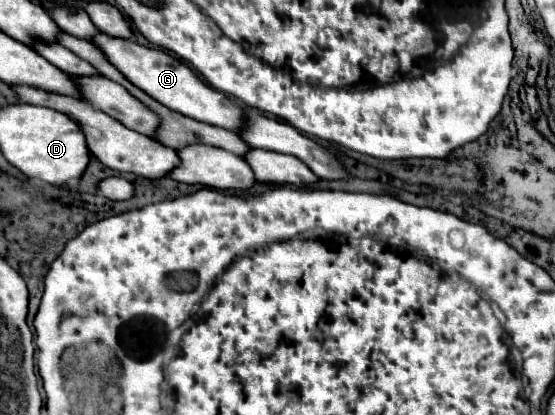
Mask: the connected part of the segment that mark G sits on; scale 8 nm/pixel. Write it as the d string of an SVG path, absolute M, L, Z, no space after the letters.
M98 34L94 38L94 44L108 56L112 64L116 64L124 72L124 76L128 76L132 84L140 86L146 94L152 94L152 98L156 98L158 102L164 102L164 106L168 106L170 110L188 114L190 118L196 118L200 122L208 122L212 126L220 126L232 132L240 132L244 128L246 114L238 104L234 104L224 92L218 92L208 84L204 84L192 68L182 64L178 58L166 54L164 50L140 46L132 40L112 38L106 34Z

